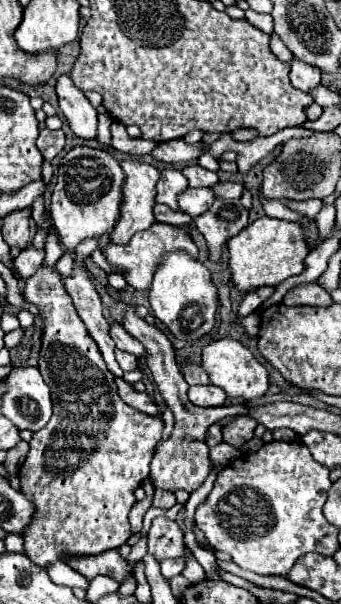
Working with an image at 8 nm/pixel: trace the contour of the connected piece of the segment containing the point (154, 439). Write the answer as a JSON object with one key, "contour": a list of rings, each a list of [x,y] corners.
{"contour":[[[42,265],[24,287],[24,297],[40,309],[40,317],[44,319],[38,369],[52,391],[54,403],[50,423],[34,433],[26,461],[18,471],[22,493],[36,505],[34,519],[24,533],[24,547],[28,559],[40,567],[58,561],[62,555],[96,555],[108,549],[118,549],[128,541],[128,513],[136,503],[134,491],[150,475],[150,461],[164,429],[160,417],[148,417],[118,397],[114,377],[106,369],[98,345],[86,333],[86,325],[78,317],[62,281],[64,279],[58,277],[56,269]]]}

